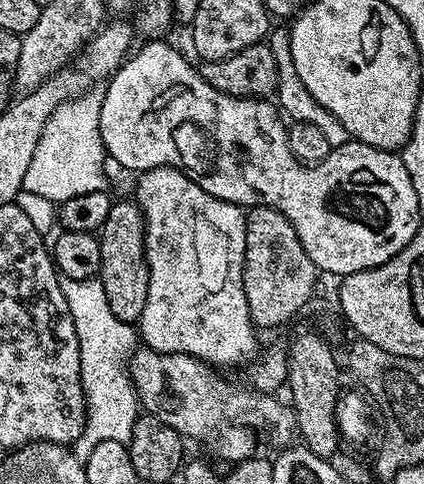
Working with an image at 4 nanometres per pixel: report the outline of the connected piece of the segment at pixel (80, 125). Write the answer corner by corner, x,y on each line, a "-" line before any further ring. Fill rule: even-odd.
86,92
78,97
70,98
55,108
55,112
47,120
39,142
35,144
35,156
31,156
31,164
27,168
27,176
23,176
23,190
27,195
46,198
49,202
60,204
71,200
71,196
83,196
87,192
105,190
105,162
107,155
105,145
99,132
99,114
101,112
101,94

